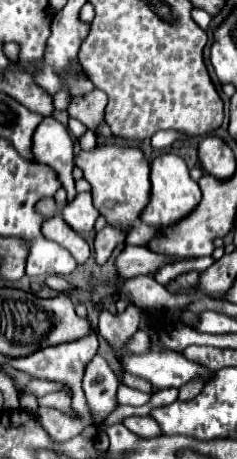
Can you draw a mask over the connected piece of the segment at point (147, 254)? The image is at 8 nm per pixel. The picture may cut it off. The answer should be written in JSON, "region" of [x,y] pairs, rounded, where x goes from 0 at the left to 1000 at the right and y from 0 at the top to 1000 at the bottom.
{"region":[[[527,534],[527,542],[485,564],[485,595],[519,608],[553,608],[578,599],[646,599],[654,586],[679,586],[705,573],[738,573],[738,569],[755,564],[705,564],[612,538]]]}

